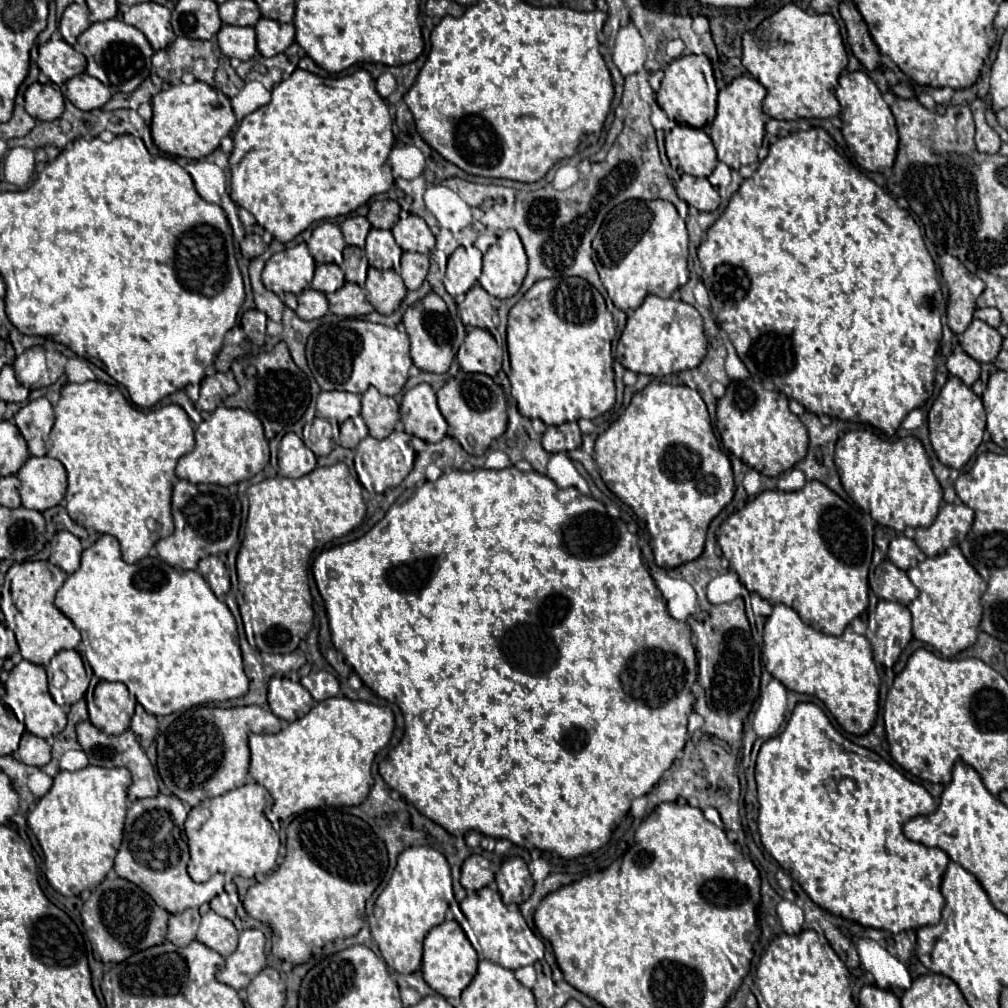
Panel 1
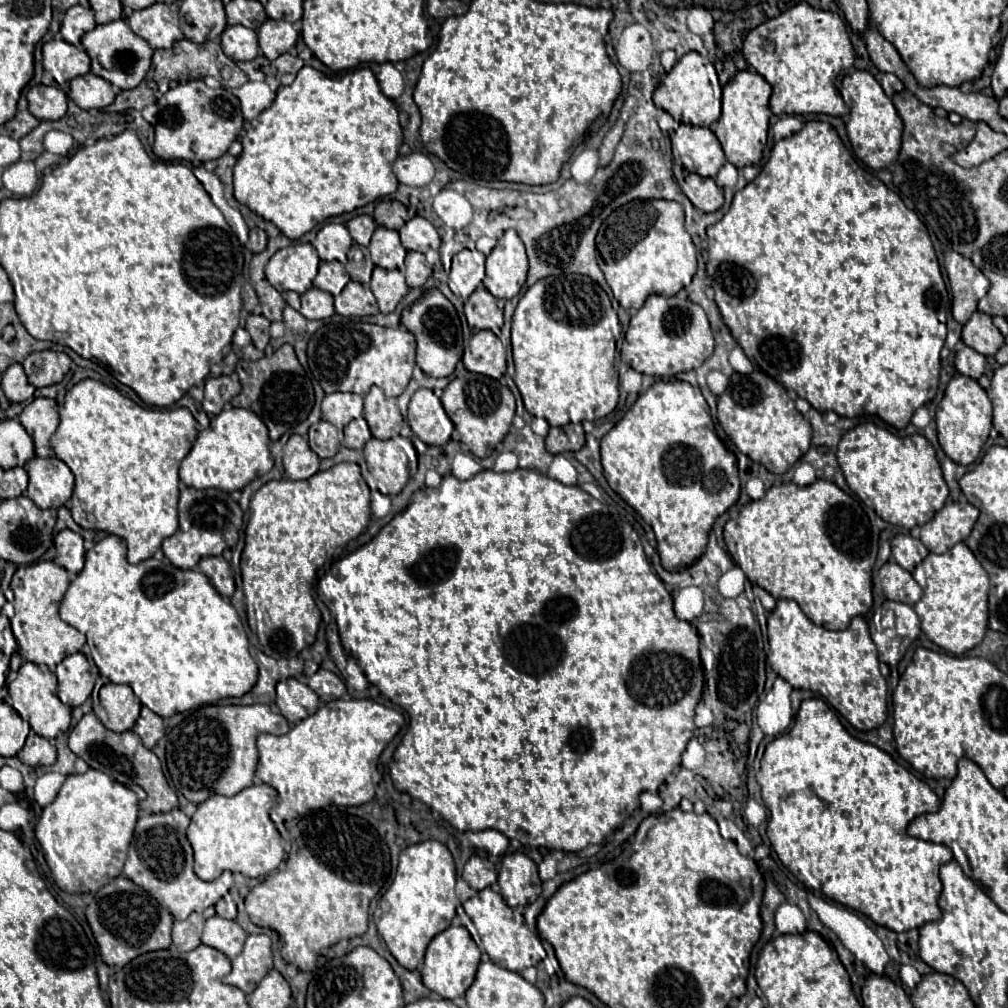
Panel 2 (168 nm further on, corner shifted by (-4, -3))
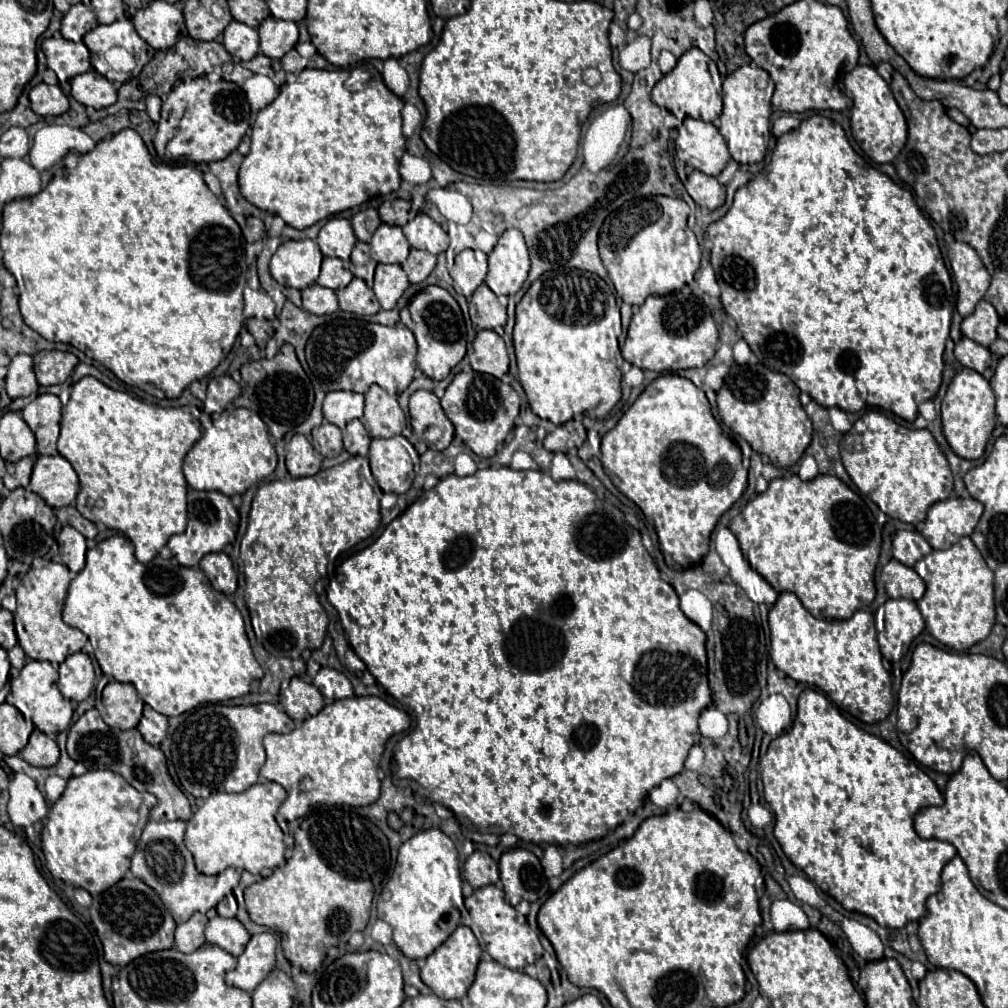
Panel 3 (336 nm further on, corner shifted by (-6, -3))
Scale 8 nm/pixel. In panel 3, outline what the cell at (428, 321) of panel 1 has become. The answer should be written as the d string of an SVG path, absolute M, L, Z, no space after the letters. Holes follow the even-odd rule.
M430 285L422 293L418 293L408 307L400 311L400 321L414 333L418 343L418 369L426 373L430 379L440 381L450 375L452 367L456 367L466 355L466 325L456 299L442 287Z

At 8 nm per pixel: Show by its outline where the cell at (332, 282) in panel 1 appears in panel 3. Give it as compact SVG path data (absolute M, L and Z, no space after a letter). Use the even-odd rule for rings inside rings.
M324 257L322 261L322 271L320 271L320 277L318 277L318 285L322 287L328 287L328 289L344 289L350 281L352 281L352 273L346 269L344 261L342 259L332 259L332 257Z

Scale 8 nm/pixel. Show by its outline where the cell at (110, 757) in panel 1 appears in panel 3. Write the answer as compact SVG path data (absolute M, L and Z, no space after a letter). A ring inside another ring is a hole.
M98 709L86 711L68 731L68 755L74 761L80 761L86 765L86 769L110 769L118 775L122 775L134 789L138 791L148 791L156 795L158 805L152 807L150 817L156 821L172 821L172 819L182 819L188 821L192 811L186 795L174 785L168 769L166 769L166 757L162 751L142 739L142 735L136 729L120 731L108 727Z

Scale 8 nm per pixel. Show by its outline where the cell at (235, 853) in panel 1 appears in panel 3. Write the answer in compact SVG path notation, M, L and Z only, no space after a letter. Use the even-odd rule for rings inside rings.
M272 781L256 783L244 793L212 793L204 805L186 821L184 843L194 855L196 869L204 875L218 875L228 867L236 867L256 875L264 867L274 869L284 865L284 833L274 819L284 799L286 791Z

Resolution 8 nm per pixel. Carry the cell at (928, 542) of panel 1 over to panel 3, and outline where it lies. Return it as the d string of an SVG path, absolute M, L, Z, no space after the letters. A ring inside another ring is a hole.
M950 497L928 509L922 535L934 549L948 549L964 535L972 535L984 505L972 497Z

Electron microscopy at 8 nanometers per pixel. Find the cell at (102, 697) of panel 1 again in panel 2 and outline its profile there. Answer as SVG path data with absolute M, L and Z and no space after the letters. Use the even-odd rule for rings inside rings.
M106 683L100 689L100 703L104 711L108 713L106 727L110 731L128 731L134 727L142 703L136 699L134 691L126 685L116 685L116 683Z

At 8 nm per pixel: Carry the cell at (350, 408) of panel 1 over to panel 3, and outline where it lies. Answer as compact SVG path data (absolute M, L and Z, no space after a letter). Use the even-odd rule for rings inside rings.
M330 391L324 399L324 419L338 425L340 429L346 427L352 419L362 419L364 415L364 395L352 391Z

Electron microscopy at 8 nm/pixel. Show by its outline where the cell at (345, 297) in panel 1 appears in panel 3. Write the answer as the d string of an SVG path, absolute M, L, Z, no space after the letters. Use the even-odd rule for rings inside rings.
M352 279L348 287L340 289L336 295L342 311L356 313L356 315L374 315L380 311L380 303L374 291L362 279Z

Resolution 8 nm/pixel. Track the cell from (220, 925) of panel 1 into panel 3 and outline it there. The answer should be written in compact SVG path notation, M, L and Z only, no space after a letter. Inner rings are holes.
M216 915L206 925L206 941L222 947L234 957L238 957L244 951L248 939L250 933L244 929L244 925L238 919L224 919Z

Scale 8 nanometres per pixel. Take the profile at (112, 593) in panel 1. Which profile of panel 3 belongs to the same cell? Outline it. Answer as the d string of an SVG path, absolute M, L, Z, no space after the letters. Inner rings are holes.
M114 535L108 537L104 541L100 541L96 547L88 549L86 553L86 567L74 577L74 581L70 583L68 589L68 597L66 597L66 605L62 611L62 619L66 625L80 629L82 633L86 633L89 642L94 647L94 657L98 659L100 669L104 671L104 675L120 681L120 683L132 683L138 691L138 695L142 697L144 703L148 703L154 711L172 717L172 715L182 715L190 709L194 709L200 703L220 703L226 699L234 699L234 697L242 697L250 691L252 681L258 681L264 671L260 667L260 663L256 661L250 641L246 637L244 631L244 621L240 611L236 609L236 605L220 591L216 591L210 581L206 579L206 575L200 569L190 569L190 567L182 567L180 563L176 563L174 559L162 559L162 557L154 557L150 563L140 563L134 559L134 549L132 549L132 541L124 535Z

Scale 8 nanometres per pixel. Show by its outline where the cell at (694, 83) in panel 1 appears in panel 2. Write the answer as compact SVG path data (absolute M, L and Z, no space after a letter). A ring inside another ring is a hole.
M692 51L676 61L672 71L654 91L652 99L656 107L668 111L676 121L708 127L721 115L722 86L714 65L700 53Z

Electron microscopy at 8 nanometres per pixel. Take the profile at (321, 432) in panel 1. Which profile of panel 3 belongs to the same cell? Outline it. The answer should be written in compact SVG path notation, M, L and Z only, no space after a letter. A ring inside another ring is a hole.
M324 402L322 406L323 421L320 427L314 429L312 433L312 443L314 449L322 455L322 457L338 457L340 451L344 449L344 429L332 425L330 421L324 419Z

